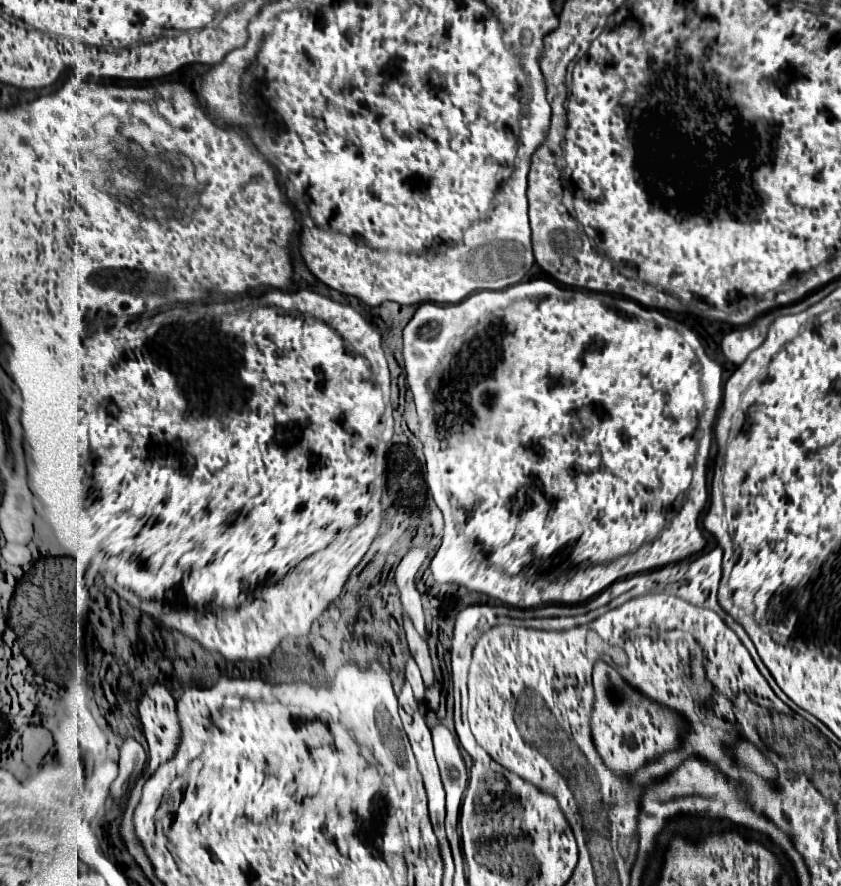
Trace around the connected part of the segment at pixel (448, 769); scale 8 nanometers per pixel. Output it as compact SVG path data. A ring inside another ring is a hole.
M436 723L432 727L432 739L446 791L446 837L450 841L450 847L460 847L458 819L460 819L462 793L468 783L468 771L460 753L460 745L454 733L444 723Z

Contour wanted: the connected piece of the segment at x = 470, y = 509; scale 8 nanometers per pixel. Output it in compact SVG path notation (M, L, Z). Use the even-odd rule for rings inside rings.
M544 279L529 280L505 290L475 293L458 304L422 303L410 323L404 327L404 369L422 425L418 439L424 445L428 493L436 503L440 503L440 495L448 495L448 499L456 499L456 507L464 507L464 525L444 525L444 539L430 563L430 571L438 583L466 587L468 591L484 593L520 609L548 603L582 603L604 591L616 579L682 561L706 545L706 537L700 527L700 515L709 500L705 477L714 440L716 413L722 405L723 367L707 354L693 329L662 311L646 308L623 297L617 298L616 311L614 307L608 307L604 299L600 299L600 293L582 289L572 289L570 299L556 295L568 295L568 289ZM491 308L500 309L500 317L492 317L491 320ZM428 379L430 387L424 391L424 383L428 383Z

